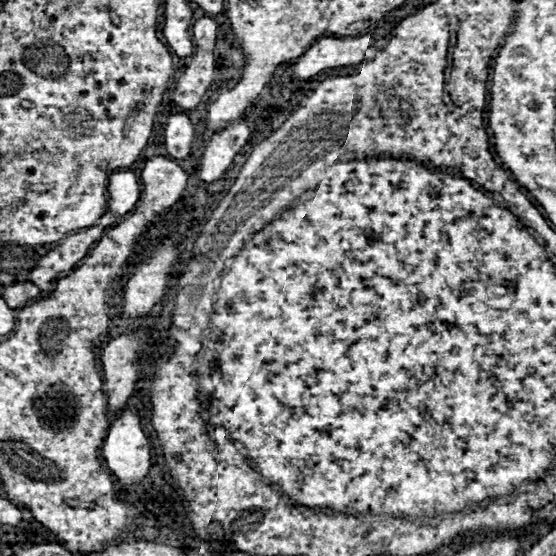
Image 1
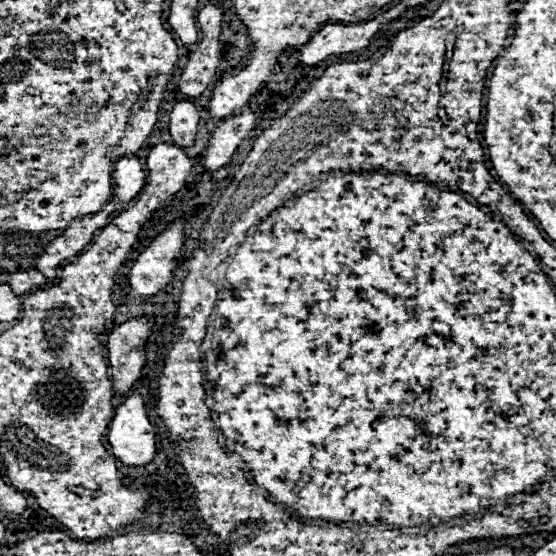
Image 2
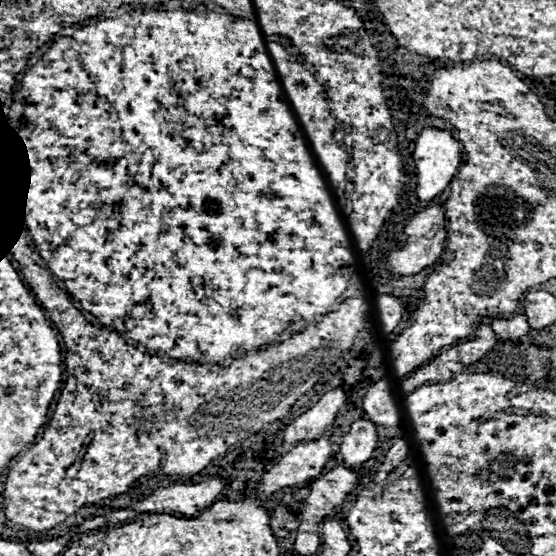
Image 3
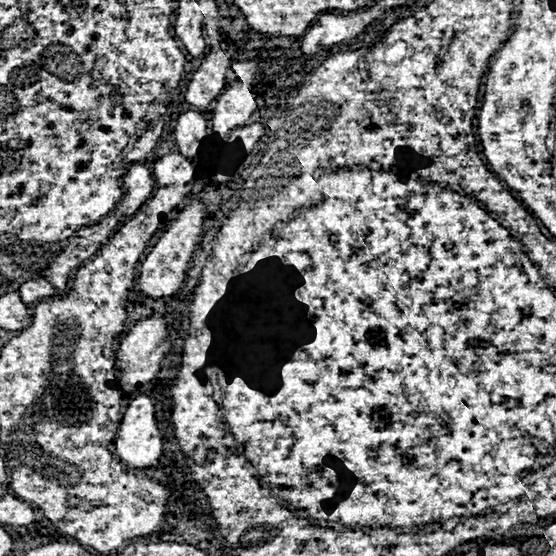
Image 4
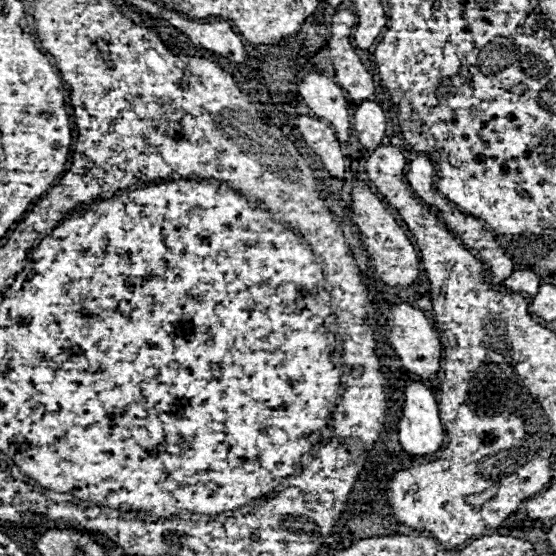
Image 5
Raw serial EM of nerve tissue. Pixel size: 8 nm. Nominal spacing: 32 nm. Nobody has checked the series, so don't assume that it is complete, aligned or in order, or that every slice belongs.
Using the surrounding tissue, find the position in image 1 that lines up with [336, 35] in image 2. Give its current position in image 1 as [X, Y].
[332, 48]

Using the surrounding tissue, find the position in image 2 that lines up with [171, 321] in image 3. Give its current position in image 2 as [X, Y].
[385, 210]

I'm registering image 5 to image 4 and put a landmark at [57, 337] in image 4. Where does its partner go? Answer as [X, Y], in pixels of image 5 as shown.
[503, 328]

